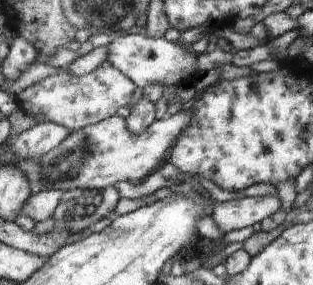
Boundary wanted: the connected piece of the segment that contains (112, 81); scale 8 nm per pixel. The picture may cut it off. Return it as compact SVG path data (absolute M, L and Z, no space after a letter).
M106 60L95 71L82 77L73 76L69 71L51 75L27 87L16 97L16 102L23 112L37 121L54 122L73 133L115 116L120 107L129 106L135 88L129 77L121 74L119 69Z

